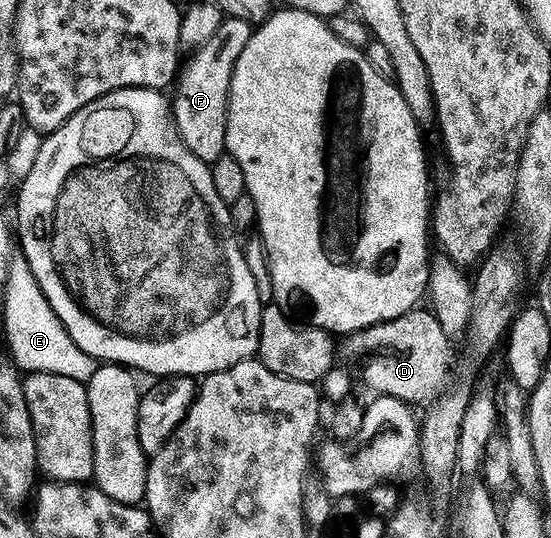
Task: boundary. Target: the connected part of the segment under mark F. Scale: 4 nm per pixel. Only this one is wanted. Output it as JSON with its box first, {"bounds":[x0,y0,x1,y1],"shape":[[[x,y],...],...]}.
{"bounds":[172,18,252,165],"shape":[[[240,18],[223,19],[206,42],[189,53],[173,85],[172,111],[180,138],[196,158],[212,165],[226,152],[226,107],[230,101],[230,83],[236,58],[248,46],[252,26]]]}

